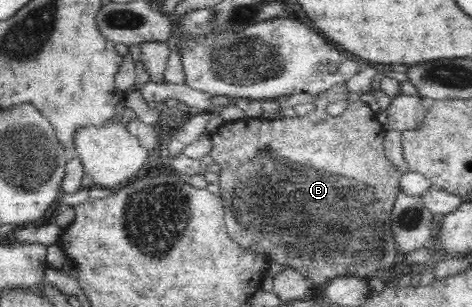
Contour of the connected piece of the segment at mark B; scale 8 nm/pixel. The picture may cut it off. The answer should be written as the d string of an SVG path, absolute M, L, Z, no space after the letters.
M340 83L334 85L326 92L315 95L315 99L312 102L315 105L314 110L308 111L308 114L297 114L292 118L284 116L281 119L274 120L244 117L234 122L224 121L223 125L218 127L218 132L211 134L212 151L209 156L214 159L214 163L218 164L221 169L218 176L220 184L219 196L224 204L225 225L230 238L254 253L265 254L270 262L276 261L280 265L298 270L315 286L337 277L368 278L373 274L382 274L380 270L376 270L380 266L386 266L386 268L382 268L382 270L390 272L390 274L386 272L386 275L396 275L406 271L404 254L399 252L390 228L391 210L394 208L396 198L402 190L399 182L401 171L385 155L385 133L380 116L372 111L364 101L348 103L346 110L338 116L332 116L326 111L326 107L332 102L338 102L338 100L346 100L348 102L348 96L350 96L350 91L348 91L346 83Z

